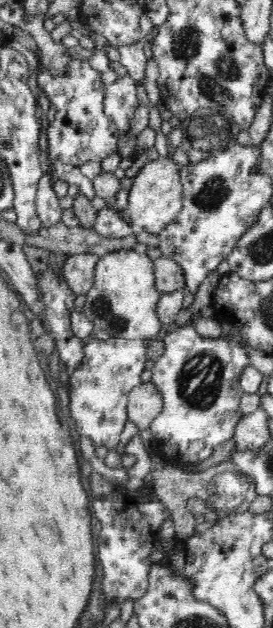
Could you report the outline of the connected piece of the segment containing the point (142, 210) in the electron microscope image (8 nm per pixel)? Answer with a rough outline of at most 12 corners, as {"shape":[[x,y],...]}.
{"shape":[[170,156],[134,176],[127,213],[160,233],[182,207],[180,166]]}

